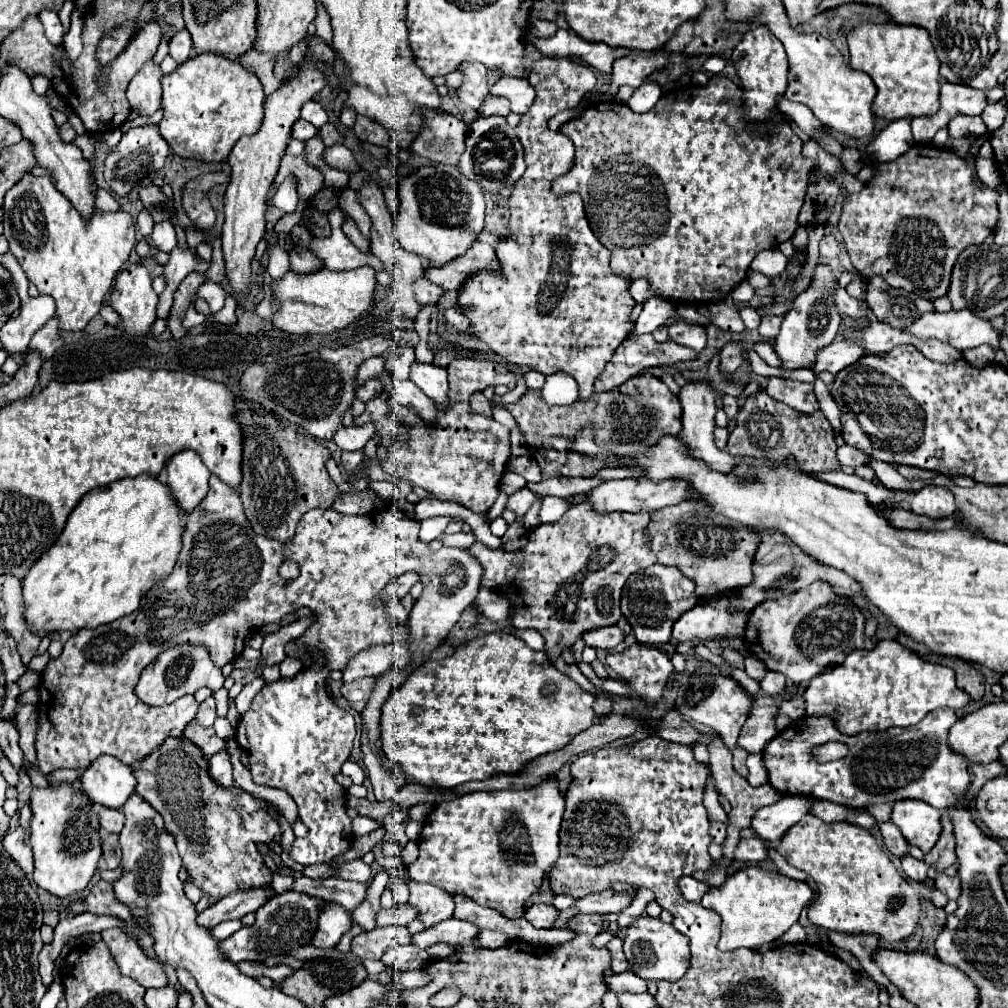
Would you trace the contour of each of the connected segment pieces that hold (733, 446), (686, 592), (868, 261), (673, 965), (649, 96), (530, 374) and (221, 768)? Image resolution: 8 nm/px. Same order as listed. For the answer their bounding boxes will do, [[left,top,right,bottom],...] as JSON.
[[728,392,840,472],[622,564,698,646],[838,146,998,302],[624,914,688,982],[626,82,660,114],[524,370,544,390],[208,750,234,788]]

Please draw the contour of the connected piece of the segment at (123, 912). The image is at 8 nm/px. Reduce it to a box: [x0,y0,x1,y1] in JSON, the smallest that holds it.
[84,880,132,922]

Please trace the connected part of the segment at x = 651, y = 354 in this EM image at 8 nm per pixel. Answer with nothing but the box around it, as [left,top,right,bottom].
[596,334,698,392]

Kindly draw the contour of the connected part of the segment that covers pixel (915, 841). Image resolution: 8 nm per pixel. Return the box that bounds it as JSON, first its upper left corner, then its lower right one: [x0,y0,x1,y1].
[892,800,942,854]

